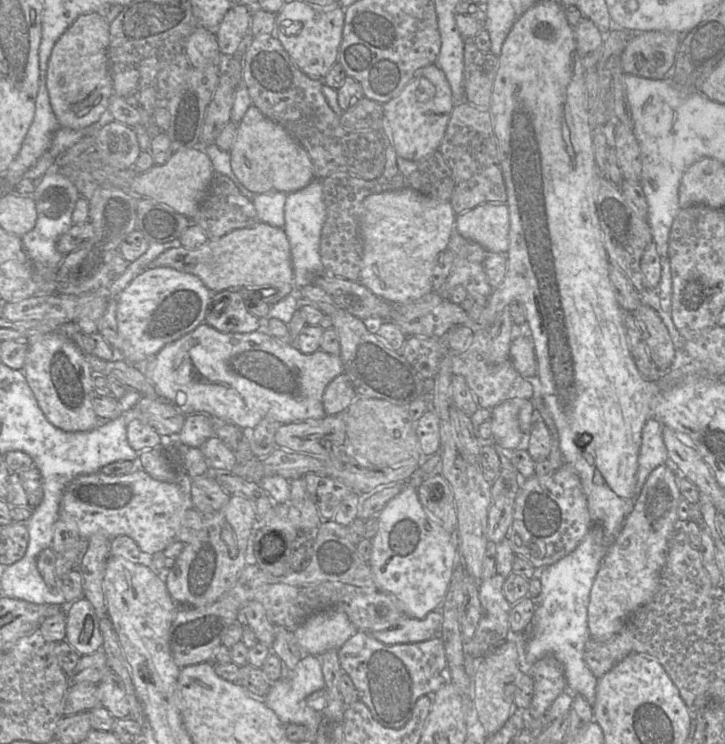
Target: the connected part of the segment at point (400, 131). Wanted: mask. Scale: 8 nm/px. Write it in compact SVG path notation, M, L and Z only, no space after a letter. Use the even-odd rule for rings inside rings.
M435 63L419 69L398 96L383 104L384 121L396 153L418 161L439 149L453 108L451 87L443 71Z

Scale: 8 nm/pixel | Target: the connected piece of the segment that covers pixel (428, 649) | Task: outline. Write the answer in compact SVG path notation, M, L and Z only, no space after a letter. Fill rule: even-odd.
M358 630L338 650L341 668L351 678L361 700L384 727L402 728L411 718L417 700L434 694L449 682L444 642L435 637L417 643L384 644L371 633Z

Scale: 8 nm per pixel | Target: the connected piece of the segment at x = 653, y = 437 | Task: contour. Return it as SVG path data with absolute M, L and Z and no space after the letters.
M650 417L643 426L638 456L636 498L649 474L659 465L669 461L667 448L663 441L663 427L653 417Z

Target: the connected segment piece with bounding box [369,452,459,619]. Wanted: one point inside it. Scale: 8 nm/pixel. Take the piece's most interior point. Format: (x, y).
(413, 557)

